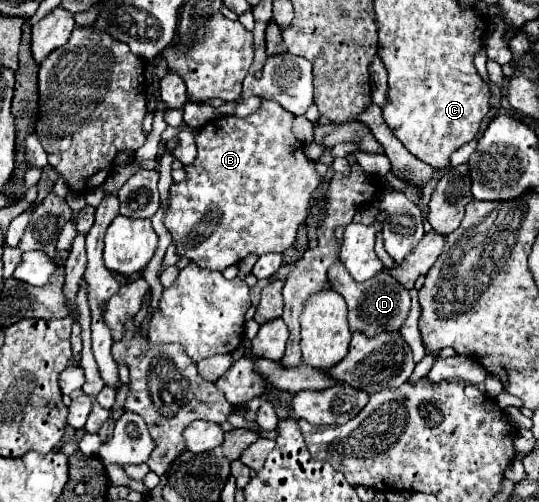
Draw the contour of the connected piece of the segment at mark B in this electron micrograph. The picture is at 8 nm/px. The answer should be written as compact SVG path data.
M263 98L261 100L261 106L245 116L245 118L237 118L237 116L219 116L219 118L213 118L209 120L199 136L197 136L197 158L193 164L189 166L183 166L183 170L187 172L187 178L183 182L173 182L171 188L169 188L169 200L167 200L167 208L165 210L165 228L169 230L169 234L173 236L173 242L175 242L175 254L179 258L187 258L189 262L197 264L199 268L209 268L209 270L219 270L223 272L227 266L233 266L237 262L241 262L247 254L257 254L257 256L263 256L267 252L285 252L289 246L295 244L295 236L297 236L297 230L299 226L305 222L307 218L307 208L309 208L309 198L311 198L311 192L319 186L321 182L321 176L317 174L315 170L315 162L311 158L305 156L303 152L303 144L293 136L291 132L291 124L293 124L293 116L289 112L285 112L285 108L281 104L275 104L275 100L267 100Z

